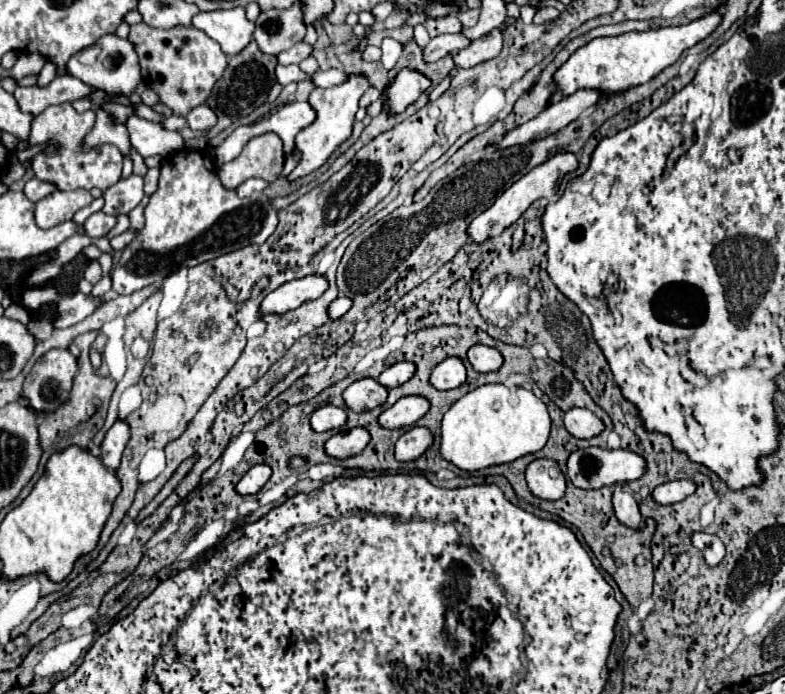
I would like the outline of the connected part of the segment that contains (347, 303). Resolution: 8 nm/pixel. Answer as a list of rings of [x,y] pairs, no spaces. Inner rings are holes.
[[[338,296],[330,306],[328,306],[328,316],[330,320],[338,320],[340,316],[344,316],[352,306],[352,300],[348,300],[346,296]]]

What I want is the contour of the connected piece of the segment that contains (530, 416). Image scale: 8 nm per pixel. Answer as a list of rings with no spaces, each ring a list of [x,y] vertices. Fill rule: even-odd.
[[[486,384],[456,400],[444,414],[440,454],[464,472],[482,470],[494,464],[514,462],[524,454],[544,448],[550,434],[550,416],[546,404],[530,390],[508,388],[504,384]]]

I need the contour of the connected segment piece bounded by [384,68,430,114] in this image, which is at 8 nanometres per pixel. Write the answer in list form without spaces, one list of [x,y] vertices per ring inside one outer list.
[[[404,68],[392,86],[388,86],[384,90],[384,96],[386,96],[386,106],[390,108],[390,112],[398,114],[398,112],[404,112],[406,106],[410,106],[424,90],[428,90],[430,86],[430,80],[426,76],[422,76],[420,72],[416,70],[410,70],[410,68]]]

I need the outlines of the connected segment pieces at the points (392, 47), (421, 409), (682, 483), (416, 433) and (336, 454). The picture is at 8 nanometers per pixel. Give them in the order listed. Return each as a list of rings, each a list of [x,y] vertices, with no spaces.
[[[386,38],[386,40],[382,42],[382,64],[384,64],[386,70],[392,70],[392,68],[396,66],[400,54],[402,54],[402,46],[400,46],[396,40]]]
[[[404,396],[400,398],[392,408],[384,410],[378,416],[378,422],[382,428],[404,428],[404,426],[414,426],[426,412],[430,404],[422,396]]]
[[[674,480],[674,482],[660,484],[660,486],[652,492],[652,498],[656,500],[656,504],[670,506],[670,504],[682,502],[682,500],[688,498],[694,490],[696,490],[696,484],[694,484],[692,480]]]
[[[410,428],[396,442],[396,460],[408,462],[420,458],[432,446],[432,432],[428,428]]]
[[[352,428],[346,432],[338,432],[326,442],[326,454],[338,460],[346,460],[350,456],[360,454],[368,446],[368,442],[370,442],[370,434],[364,428]]]

